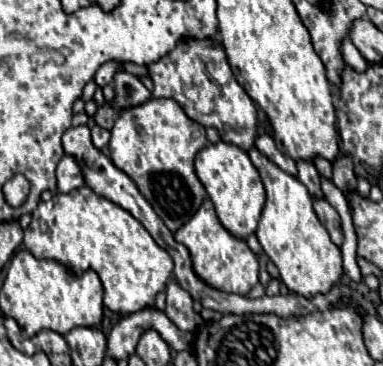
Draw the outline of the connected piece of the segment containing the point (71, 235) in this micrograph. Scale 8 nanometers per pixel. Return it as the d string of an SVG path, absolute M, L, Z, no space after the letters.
M87 186L41 202L25 230L23 244L35 258L55 260L73 274L83 274L89 268L95 270L105 288L105 306L121 314L153 306L157 292L165 290L173 272L171 256L155 244L143 224Z

